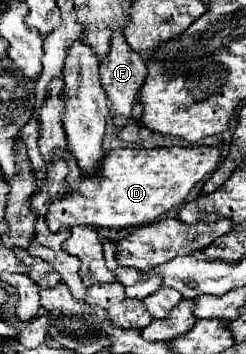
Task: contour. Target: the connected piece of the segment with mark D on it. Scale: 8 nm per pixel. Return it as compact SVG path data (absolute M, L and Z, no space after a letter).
M171 146L171 148L117 148L111 150L105 156L105 168L101 168L103 182L99 184L97 180L83 180L81 186L71 194L63 198L53 198L49 204L47 212L47 226L57 232L61 226L77 226L77 224L87 224L87 226L101 226L101 228L129 228L129 226L147 226L153 224L153 220L161 218L163 214L179 208L185 204L185 198L189 192L195 188L197 182L207 178L217 170L221 162L221 150L213 146Z

